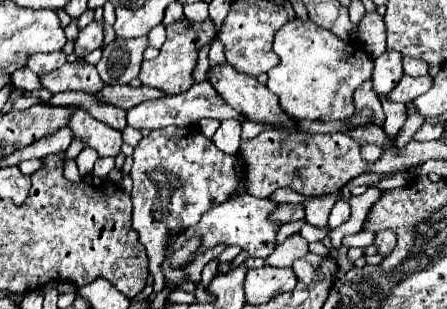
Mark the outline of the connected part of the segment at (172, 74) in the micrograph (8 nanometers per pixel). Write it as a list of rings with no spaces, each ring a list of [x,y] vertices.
[[[184,16],[184,18],[176,20],[174,24],[168,24],[166,32],[168,32],[168,38],[166,38],[164,46],[160,48],[158,58],[154,58],[150,62],[142,62],[142,70],[140,70],[138,78],[142,80],[142,84],[152,86],[152,88],[160,88],[168,96],[172,96],[172,94],[186,92],[194,84],[192,72],[198,62],[198,52],[200,52],[200,48],[204,48],[206,44],[210,44],[216,38],[218,30],[210,18],[204,22],[192,22]]]

